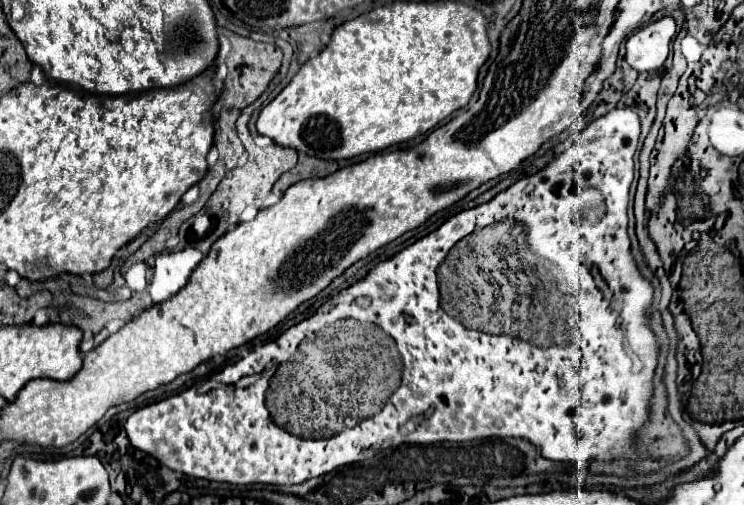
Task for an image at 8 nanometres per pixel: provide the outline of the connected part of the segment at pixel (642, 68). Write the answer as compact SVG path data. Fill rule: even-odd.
M663 17L639 29L627 41L625 61L639 73L660 70L669 55L671 39L675 33L677 25L671 17Z

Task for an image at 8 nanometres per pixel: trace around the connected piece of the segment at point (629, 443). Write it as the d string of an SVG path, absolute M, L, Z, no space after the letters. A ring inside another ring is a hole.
M615 109L595 119L581 137L575 137L573 145L543 171L517 181L485 205L457 213L395 257L381 261L365 279L331 297L313 317L291 327L270 343L246 349L237 363L227 365L211 377L225 387L211 387L203 393L197 383L179 395L131 413L125 421L131 445L153 455L173 471L233 485L295 485L337 467L371 459L377 451L387 447L493 437L531 441L541 457L573 464L578 471L588 469L591 459L603 463L625 459L631 465L645 459L647 453L637 447L637 439L649 421L659 341L649 325L653 285L641 275L631 255L631 239L627 233L627 201L639 133L641 123L635 111ZM589 189L599 191L603 201L599 207L589 205L587 197L583 197ZM497 219L515 219L525 225L527 245L537 255L555 263L553 275L571 295L573 303L569 303L569 309L573 309L575 323L581 323L581 333L577 333L573 345L541 349L515 337L471 331L441 309L437 267L457 241L477 229L493 225ZM243 377L257 379L247 387L239 387L237 383Z

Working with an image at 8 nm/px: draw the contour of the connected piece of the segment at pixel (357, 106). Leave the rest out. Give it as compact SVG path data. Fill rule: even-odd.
M395 1L335 29L331 43L261 109L257 133L319 159L351 159L411 141L467 105L491 45L481 13L457 1Z

